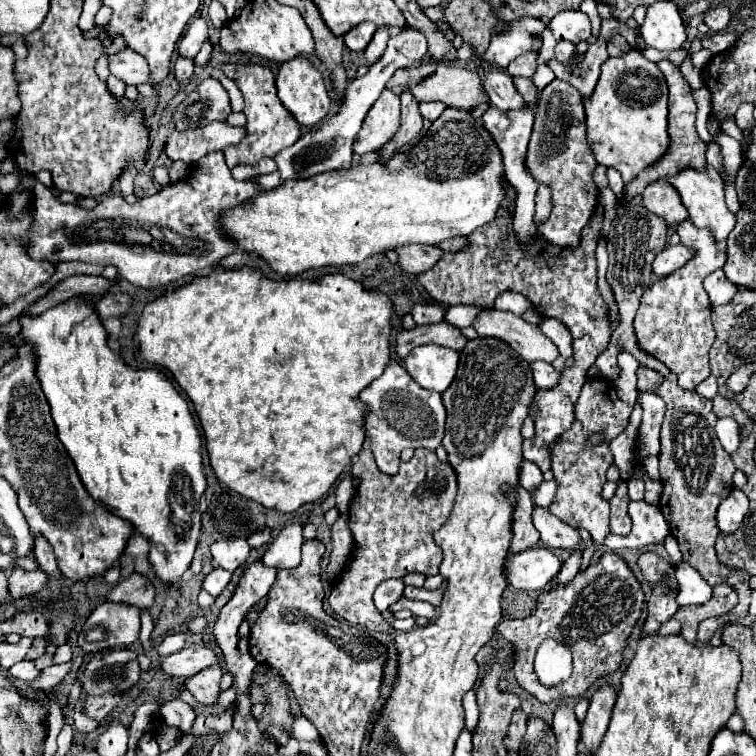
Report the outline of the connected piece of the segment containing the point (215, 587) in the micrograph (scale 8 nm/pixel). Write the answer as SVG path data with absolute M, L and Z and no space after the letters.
M213 569L205 581L203 581L203 589L207 589L213 597L217 597L231 581L231 573L225 571L225 569Z

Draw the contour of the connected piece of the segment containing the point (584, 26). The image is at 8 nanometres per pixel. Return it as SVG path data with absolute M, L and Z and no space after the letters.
M561 11L549 23L557 41L587 41L591 35L591 21L583 11Z

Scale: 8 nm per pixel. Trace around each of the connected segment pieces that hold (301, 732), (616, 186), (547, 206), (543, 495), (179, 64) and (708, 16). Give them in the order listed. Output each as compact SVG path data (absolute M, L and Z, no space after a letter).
M303 715L295 717L295 721L293 721L293 737L301 739L301 741L317 741L317 739L321 739L317 727Z
M607 169L607 179L609 179L611 191L613 191L615 195L619 195L619 193L621 193L621 187L625 187L621 173L619 173L617 169Z
M545 183L539 185L537 189L537 197L535 197L535 223L543 223L549 219L551 213L551 191L545 189Z
M551 479L551 481L545 481L543 485L539 485L539 487L537 487L537 491L535 491L535 497L533 497L533 499L535 499L535 505L549 509L557 489L559 489L559 485L557 485L557 481L555 481L555 479Z
M177 57L177 61L175 61L175 77L177 77L177 81L191 79L191 75L193 75L193 59Z
M715 7L703 15L703 23L715 33L725 31L731 25L731 11L727 7Z

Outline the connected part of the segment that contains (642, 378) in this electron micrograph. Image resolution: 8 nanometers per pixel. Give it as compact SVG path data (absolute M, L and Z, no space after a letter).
M639 367L637 369L637 387L639 391L651 391L651 393L657 393L657 389L661 387L663 383L663 375L653 371L653 369L645 369L645 367Z

